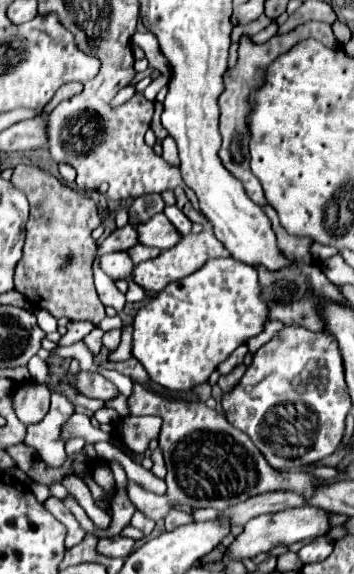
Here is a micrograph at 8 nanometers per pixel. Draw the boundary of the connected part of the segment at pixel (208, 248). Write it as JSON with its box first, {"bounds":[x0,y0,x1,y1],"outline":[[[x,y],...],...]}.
{"bounds":[132,224,230,292],"outline":[[[204,224],[204,230],[200,234],[186,234],[174,248],[162,250],[158,258],[138,264],[132,270],[132,280],[148,292],[160,292],[168,286],[168,282],[174,282],[178,278],[184,278],[184,276],[196,272],[208,258],[222,258],[222,256],[230,256],[230,254],[226,252],[226,248],[222,248],[222,242],[216,240],[210,224]]]}

